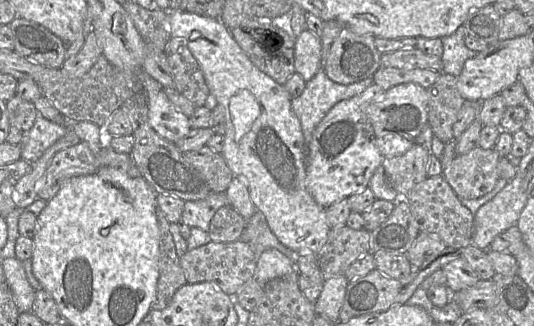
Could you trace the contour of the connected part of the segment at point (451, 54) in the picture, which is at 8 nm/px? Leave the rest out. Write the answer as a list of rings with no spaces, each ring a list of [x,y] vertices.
[[[460,26],[453,34],[443,37],[443,62],[442,72],[458,77],[463,69],[465,61],[475,57],[478,52],[466,47],[464,39],[467,33],[463,26]]]

